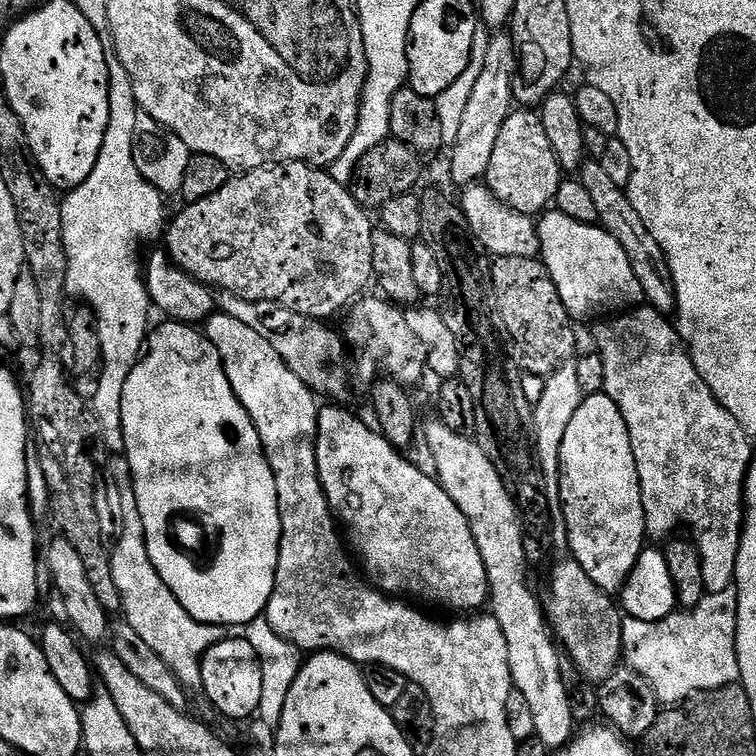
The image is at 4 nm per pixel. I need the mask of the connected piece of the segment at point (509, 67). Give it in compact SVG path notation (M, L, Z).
M496 34L488 40L486 62L482 62L482 74L474 82L474 91L466 101L466 110L462 110L462 123L458 129L458 138L450 146L452 161L448 168L452 171L452 180L459 186L467 186L483 181L488 174L490 157L494 155L494 142L498 142L498 133L502 131L502 122L514 111L512 82L517 76L516 51L512 46L511 35Z

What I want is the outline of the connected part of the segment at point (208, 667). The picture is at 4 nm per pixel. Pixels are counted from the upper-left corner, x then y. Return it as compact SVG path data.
M229 638L215 644L209 652L204 653L202 666L202 695L221 712L228 720L253 719L259 710L262 700L262 666L254 647L245 638Z

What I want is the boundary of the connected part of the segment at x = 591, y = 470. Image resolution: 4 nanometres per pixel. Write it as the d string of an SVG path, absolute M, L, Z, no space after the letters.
M603 391L594 393L592 395L585 395L578 406L578 411L575 412L574 418L570 418L570 426L566 426L566 434L562 434L562 446L560 447L560 500L564 503L564 510L562 513L562 519L564 524L568 527L568 548L570 551L571 559L578 562L578 566L582 566L582 570L586 570L586 574L590 574L590 582L594 582L594 586L598 586L606 593L619 594L623 590L624 584L627 579L630 578L631 571L634 570L635 563L638 562L638 558L643 550L646 548L646 537L648 531L646 530L646 518L644 517L644 511L642 510L642 486L638 482L638 466L634 462L634 450L630 450L630 430L626 430L626 418L622 418L622 410L618 410L618 406L611 400L609 396L604 395Z

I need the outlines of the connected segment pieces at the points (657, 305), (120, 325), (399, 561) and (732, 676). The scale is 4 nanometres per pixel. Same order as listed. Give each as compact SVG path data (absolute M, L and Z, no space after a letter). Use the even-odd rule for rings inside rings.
M588 160L583 164L578 173L578 179L582 186L586 186L586 191L598 210L599 227L605 228L610 238L617 240L618 246L626 250L626 258L630 258L630 266L634 266L634 274L638 277L638 282L642 282L645 301L658 312L675 313L676 291L672 285L672 277L668 275L666 256L662 254L658 242L654 242L650 230L646 230L642 218L638 218L638 210L634 210L627 191L607 176L606 170L602 170L598 160Z
M110 46L105 47L106 54L106 70L108 71L108 84L110 86L110 122L106 122L106 138L102 138L102 150L98 154L98 162L94 162L94 170L90 170L90 178L86 178L86 182L82 182L82 186L71 189L63 197L60 209L62 210L62 242L66 246L66 258L68 259L68 269L66 270L66 286L65 293L69 297L81 296L83 303L95 313L96 330L98 334L98 342L101 343L102 370L104 373L100 376L100 385L96 388L96 408L94 404L94 412L100 415L100 440L109 448L109 453L120 454L124 452L123 440L123 424L122 424L122 390L125 389L126 380L134 370L135 366L141 360L142 353L146 348L146 341L150 335L150 327L148 328L148 312L150 313L150 301L148 299L148 288L144 284L142 275L142 256L140 260L140 252L136 247L139 244L148 244L151 240L156 240L165 235L166 232L166 216L164 220L164 203L166 197L154 186L150 186L150 182L146 182L142 178L142 174L138 174L138 165L134 163L134 126L138 122L138 114L141 112L138 102L134 98L134 86L130 82L130 74L126 74L126 70L122 67L122 62L118 62L118 54Z
M321 407L316 417L316 461L322 490L332 508L332 515L346 529L351 551L358 560L360 555L363 575L393 598L425 600L428 604L449 608L452 614L472 614L483 609L480 607L483 604L485 607L490 600L488 575L466 514L458 510L435 475L428 473L427 476L422 469L415 468L404 457L407 455L390 446L390 442L386 442L386 438L369 424L363 424L354 413L344 408Z
M735 586L726 590L709 592L698 602L698 606L687 610L676 610L660 621L644 622L625 619L622 626L622 660L633 668L654 690L657 700L664 706L679 706L697 692L725 688L740 678L738 654L736 653L736 631L738 630L738 590Z

